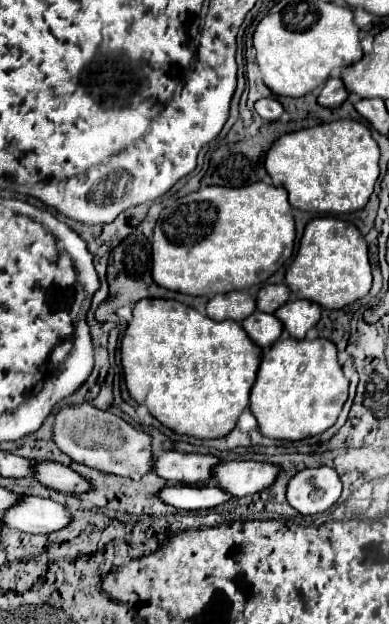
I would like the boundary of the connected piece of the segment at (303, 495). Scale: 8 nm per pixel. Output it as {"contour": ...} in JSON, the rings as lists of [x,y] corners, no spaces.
{"contour":[[[307,468],[293,476],[287,486],[287,502],[301,514],[325,512],[341,496],[341,480],[333,468]]]}

